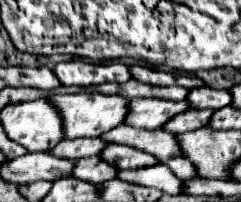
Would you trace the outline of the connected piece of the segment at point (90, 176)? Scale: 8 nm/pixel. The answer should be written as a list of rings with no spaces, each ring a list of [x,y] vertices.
[[[91,157],[83,161],[75,161],[75,177],[93,185],[111,181],[117,177],[117,169],[113,165],[107,165],[107,161],[101,161],[101,157]]]

